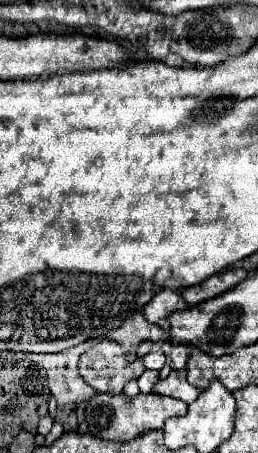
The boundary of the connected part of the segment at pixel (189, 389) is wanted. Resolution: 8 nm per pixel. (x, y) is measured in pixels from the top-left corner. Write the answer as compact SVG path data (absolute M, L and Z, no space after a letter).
M174 371L164 381L156 383L154 389L152 389L152 393L156 393L156 395L168 395L168 397L180 399L184 403L192 403L200 395L200 391L186 381L186 373L174 373Z

